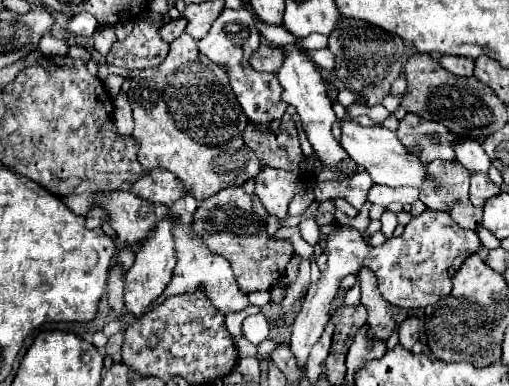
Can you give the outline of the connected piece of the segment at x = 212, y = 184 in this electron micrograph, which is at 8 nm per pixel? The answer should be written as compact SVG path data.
M183 34L181 38L177 38L177 42L171 42L167 58L157 68L141 70L131 78L129 102L133 106L133 136L139 142L141 166L145 170L163 168L173 172L183 184L183 190L195 200L207 200L223 188L241 186L243 182L255 178L261 172L261 162L243 144L241 134L249 120L231 90L227 74L219 66L215 66L215 62L211 62L205 54L199 54L197 40L193 40L189 34Z

